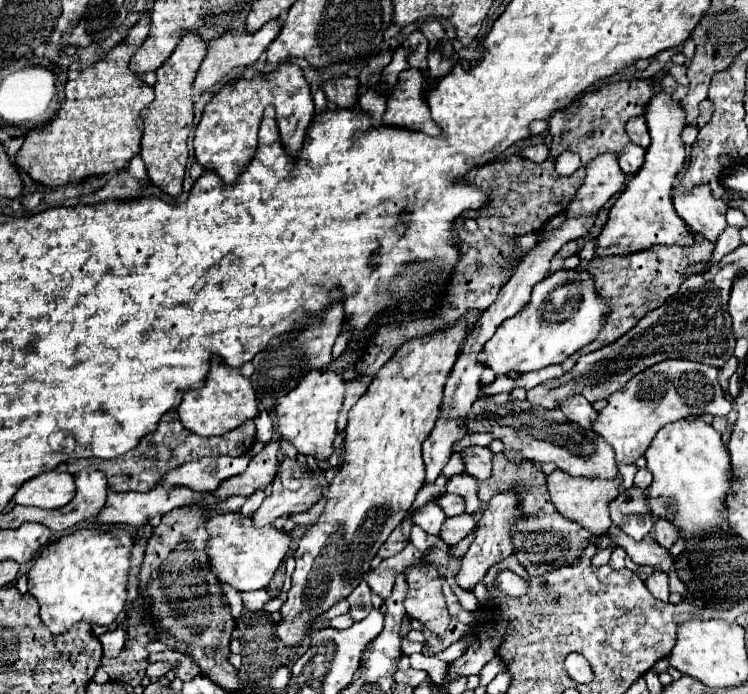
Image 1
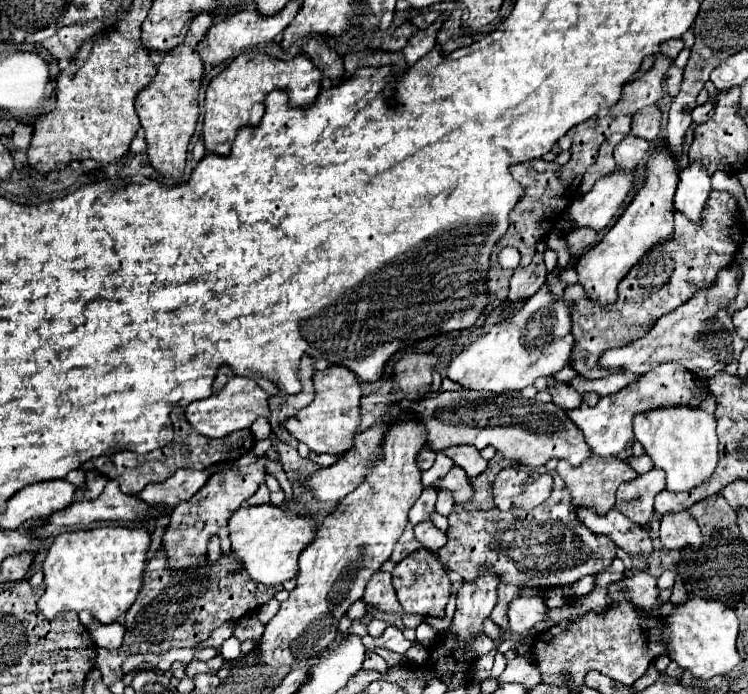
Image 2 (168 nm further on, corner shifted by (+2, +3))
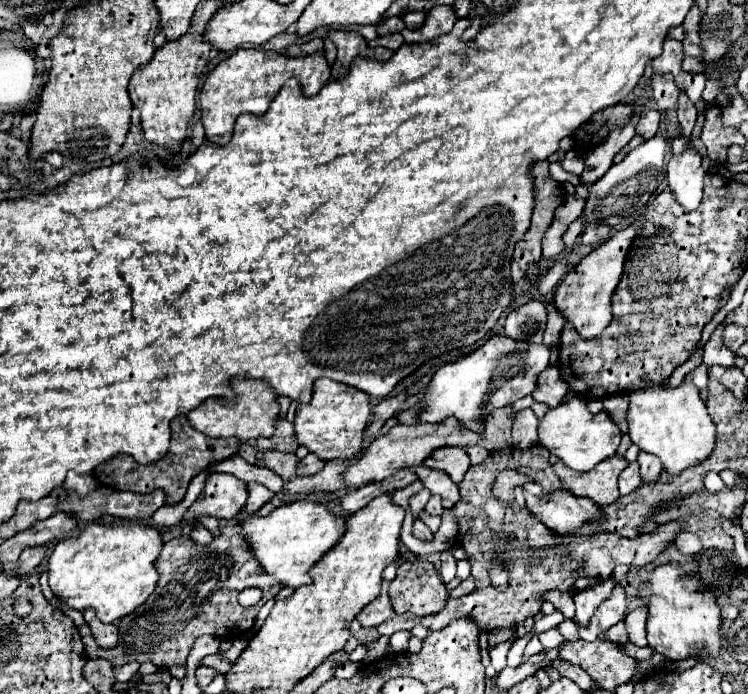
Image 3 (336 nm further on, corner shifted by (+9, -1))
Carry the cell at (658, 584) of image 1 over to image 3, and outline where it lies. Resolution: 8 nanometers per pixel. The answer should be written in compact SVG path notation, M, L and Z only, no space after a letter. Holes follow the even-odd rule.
M615 586L615 590L611 592L611 596L595 610L595 614L591 616L587 626L577 626L579 628L579 638L591 642L597 640L599 634L607 632L611 626L615 626L617 622L621 622L625 618L627 612L627 594L623 590L623 586Z

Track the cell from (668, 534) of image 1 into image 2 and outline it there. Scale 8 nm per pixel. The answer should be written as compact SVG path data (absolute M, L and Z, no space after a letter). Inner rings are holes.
M688 512L666 514L660 520L660 540L670 550L680 550L686 546L700 546L702 534L696 520Z

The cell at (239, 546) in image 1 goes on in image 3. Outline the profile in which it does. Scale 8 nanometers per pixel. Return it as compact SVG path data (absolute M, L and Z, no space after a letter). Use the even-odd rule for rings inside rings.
M299 500L283 504L267 516L251 516L241 522L241 538L247 542L251 556L259 562L261 570L277 578L283 586L299 588L311 584L309 568L333 548L345 532L345 518L331 514L323 504Z

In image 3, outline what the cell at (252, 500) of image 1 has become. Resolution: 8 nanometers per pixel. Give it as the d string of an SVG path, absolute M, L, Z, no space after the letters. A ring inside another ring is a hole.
M251 482L247 488L249 488L249 498L245 504L247 514L255 514L265 502L269 502L275 496L271 490L267 490L263 484L257 484L257 482Z

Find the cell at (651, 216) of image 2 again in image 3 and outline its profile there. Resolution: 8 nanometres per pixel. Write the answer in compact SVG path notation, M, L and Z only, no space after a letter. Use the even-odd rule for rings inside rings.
M635 220L627 228L615 232L613 238L603 242L597 250L593 250L589 256L585 256L573 270L569 270L555 290L555 306L561 310L561 314L579 330L583 338L597 338L607 324L611 322L611 296L621 280L623 264L627 260L629 248L633 240L637 238L637 232L641 230L641 220Z

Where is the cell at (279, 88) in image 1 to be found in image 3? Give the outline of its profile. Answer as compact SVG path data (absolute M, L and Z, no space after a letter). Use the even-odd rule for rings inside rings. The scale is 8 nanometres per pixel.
M237 50L233 56L215 66L207 76L199 100L201 100L201 122L205 126L205 136L217 146L225 146L231 140L233 124L239 114L261 116L267 112L269 102L279 92L279 88L289 78L297 78L307 96L317 94L321 86L329 80L329 64L321 52L301 58L291 58L271 50Z

